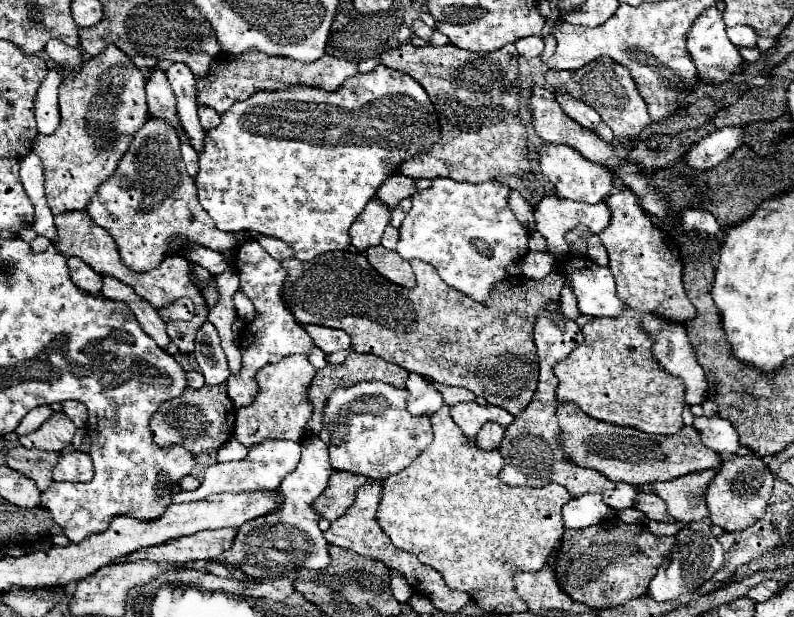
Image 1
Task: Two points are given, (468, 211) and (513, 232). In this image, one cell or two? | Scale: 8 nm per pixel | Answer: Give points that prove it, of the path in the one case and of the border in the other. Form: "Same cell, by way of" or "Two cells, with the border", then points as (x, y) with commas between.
Same cell, by way of (486, 231)

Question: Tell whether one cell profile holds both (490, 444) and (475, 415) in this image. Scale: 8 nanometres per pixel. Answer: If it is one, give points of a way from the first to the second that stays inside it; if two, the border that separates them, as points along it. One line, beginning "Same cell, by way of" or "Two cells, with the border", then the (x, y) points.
Two cells, with the border (475, 441), (478, 432), (487, 423), (496, 423), (497, 425), (505, 427)

